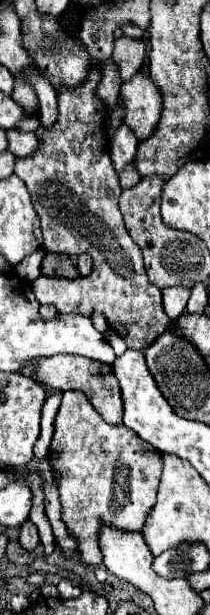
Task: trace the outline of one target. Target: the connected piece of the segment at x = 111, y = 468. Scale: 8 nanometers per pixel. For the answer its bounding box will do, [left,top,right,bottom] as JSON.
[49,391,163,565]

